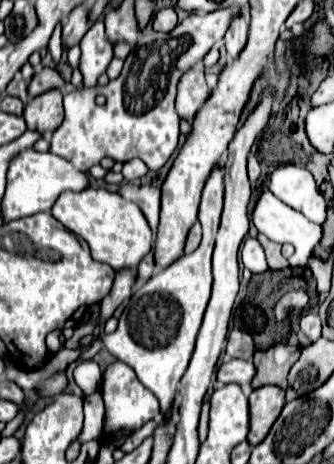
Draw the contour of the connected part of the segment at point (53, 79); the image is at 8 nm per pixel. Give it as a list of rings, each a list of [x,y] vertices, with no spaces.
[[[44,67],[40,72],[36,73],[35,76],[33,76],[33,80],[29,82],[29,96],[35,98],[35,96],[39,96],[39,94],[43,94],[43,92],[49,92],[49,90],[53,90],[53,88],[57,88],[57,90],[61,90],[61,94],[65,94],[65,92],[69,92],[67,84],[69,84],[69,82],[65,82],[65,80],[55,72],[55,69]]]

